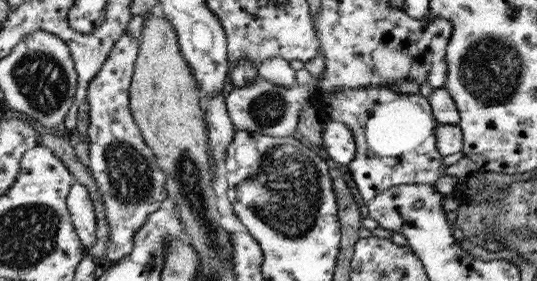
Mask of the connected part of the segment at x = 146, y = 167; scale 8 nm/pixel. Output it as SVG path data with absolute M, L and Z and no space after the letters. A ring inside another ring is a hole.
M124 32L113 45L103 68L88 86L88 167L97 183L109 225L105 259L114 262L129 257L135 234L146 223L148 215L168 203L168 189L165 186L168 175L160 169L155 151L145 142L130 112L130 82L133 62L136 62L139 54L139 41L133 39L132 34Z

